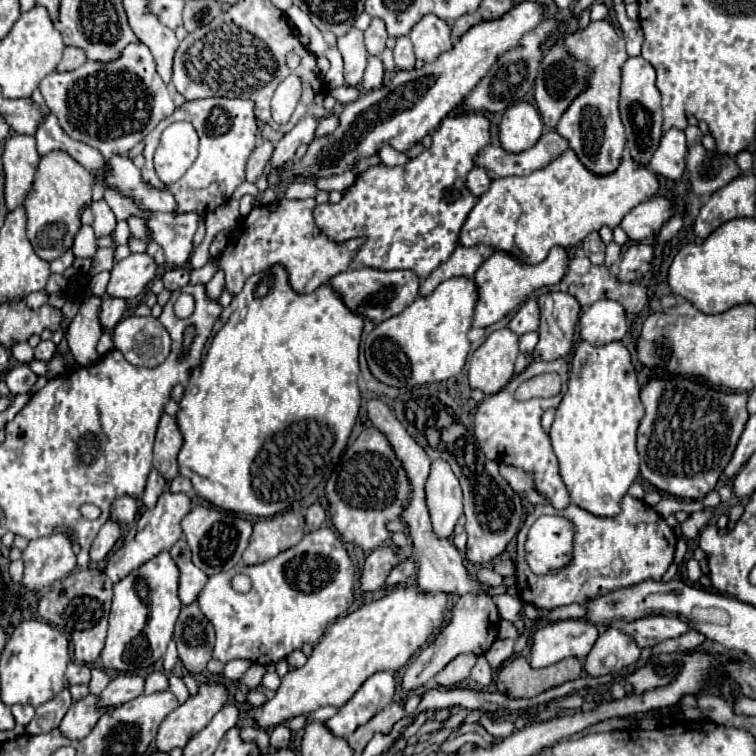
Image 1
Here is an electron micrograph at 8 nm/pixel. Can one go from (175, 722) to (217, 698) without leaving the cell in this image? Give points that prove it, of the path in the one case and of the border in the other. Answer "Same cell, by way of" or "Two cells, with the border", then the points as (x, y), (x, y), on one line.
Same cell, by way of (200, 715)

